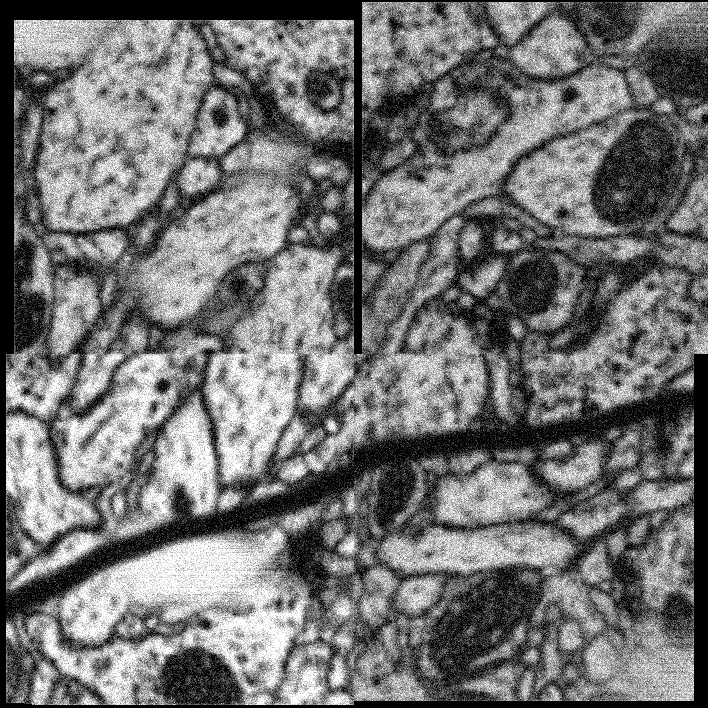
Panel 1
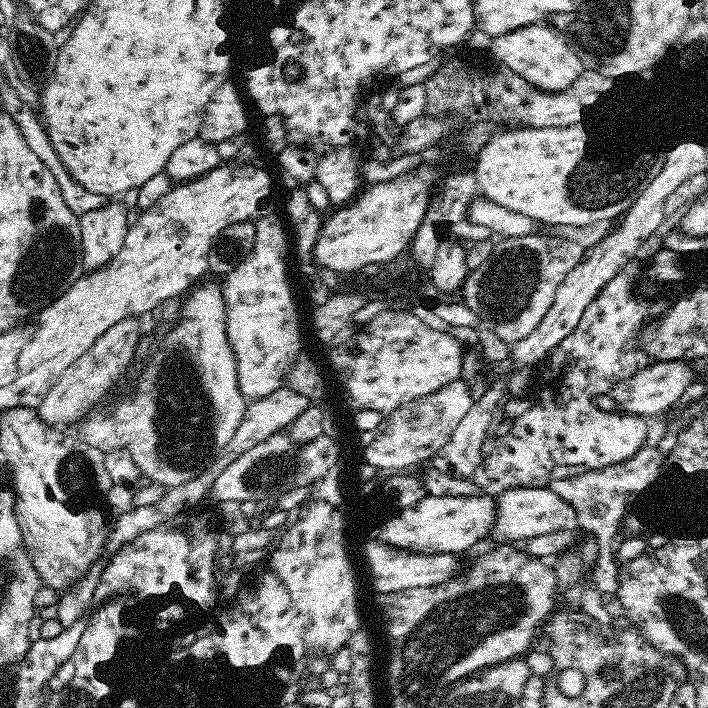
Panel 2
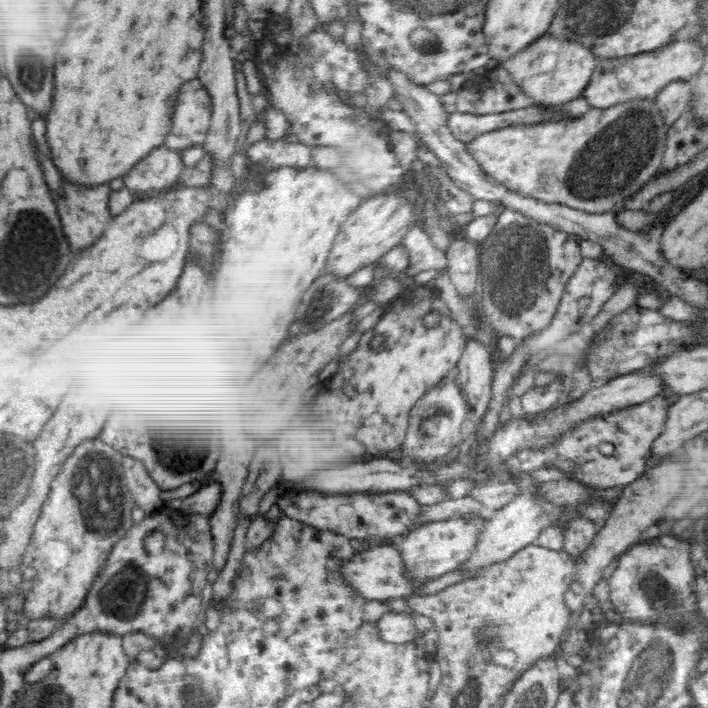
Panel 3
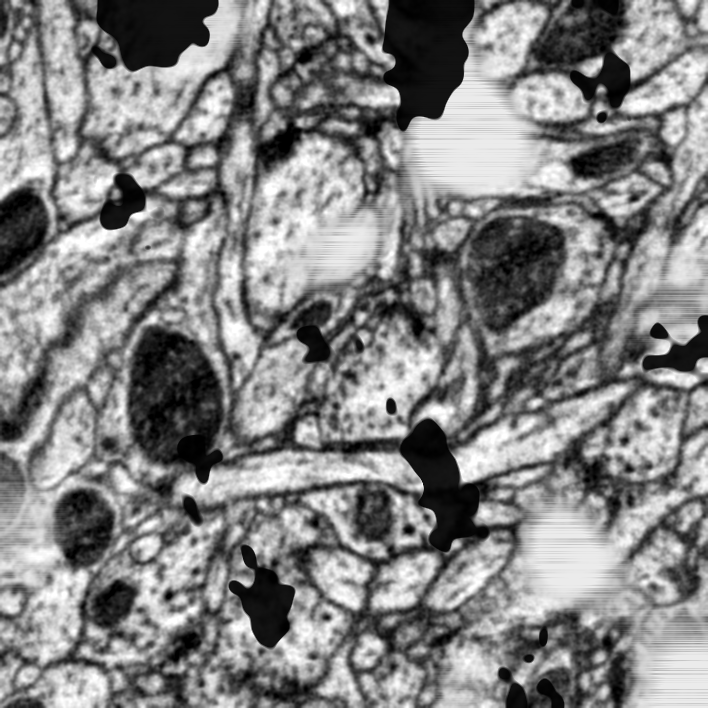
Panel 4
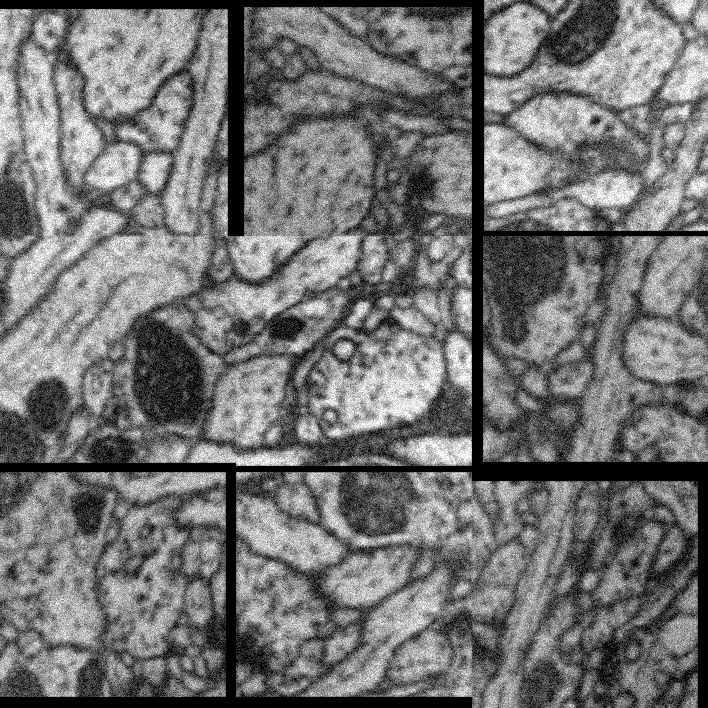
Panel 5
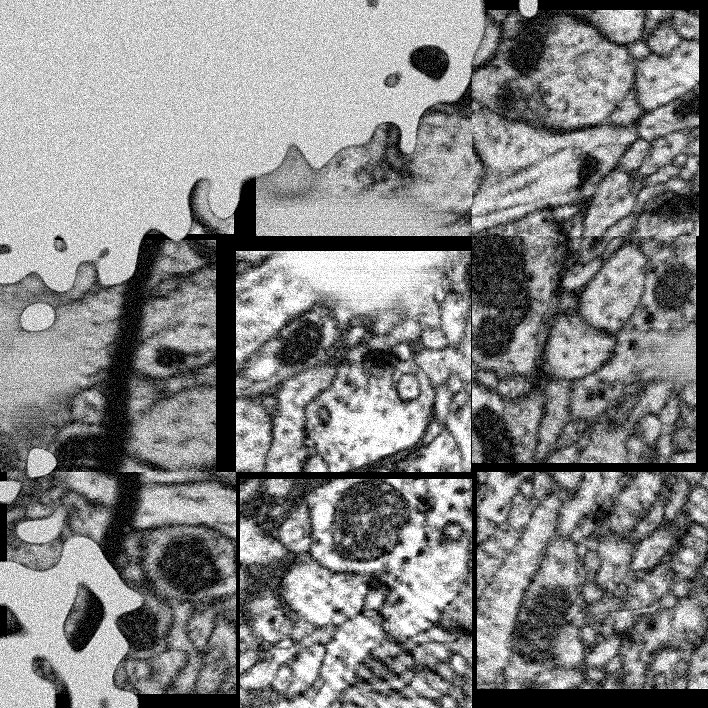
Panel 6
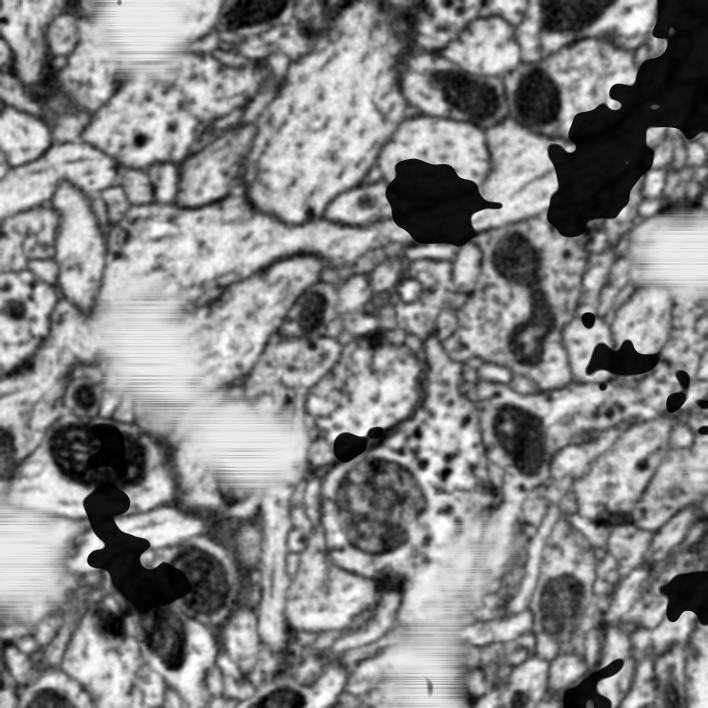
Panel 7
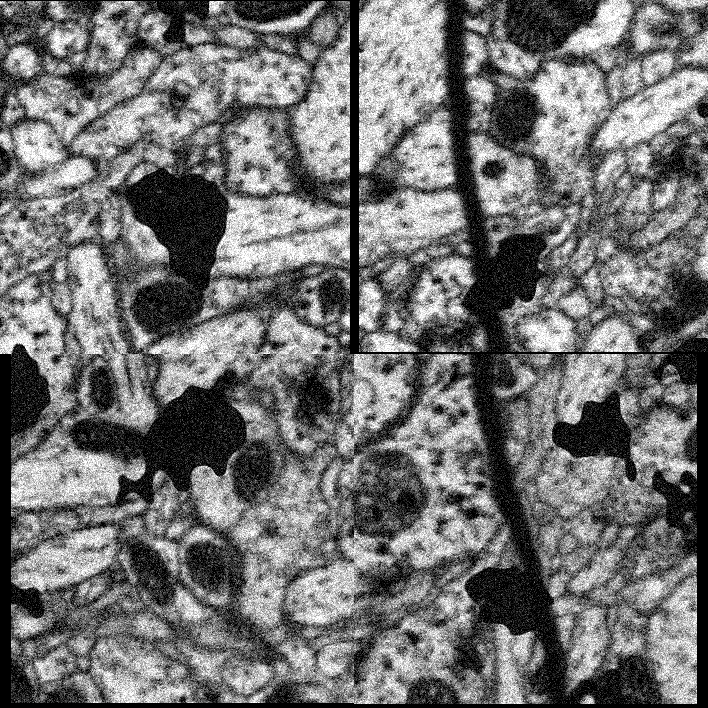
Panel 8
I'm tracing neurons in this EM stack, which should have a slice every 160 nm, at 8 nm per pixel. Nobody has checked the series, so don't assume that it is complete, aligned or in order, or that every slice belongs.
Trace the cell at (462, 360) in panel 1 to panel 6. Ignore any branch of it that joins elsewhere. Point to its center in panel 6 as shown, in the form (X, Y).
(369, 421)

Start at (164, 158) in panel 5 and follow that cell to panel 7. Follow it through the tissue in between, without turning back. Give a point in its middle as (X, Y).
(164, 178)

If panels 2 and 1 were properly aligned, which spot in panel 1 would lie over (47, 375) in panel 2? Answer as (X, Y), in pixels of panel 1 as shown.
(47, 394)

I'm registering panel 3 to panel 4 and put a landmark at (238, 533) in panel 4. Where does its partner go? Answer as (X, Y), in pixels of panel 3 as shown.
(237, 538)

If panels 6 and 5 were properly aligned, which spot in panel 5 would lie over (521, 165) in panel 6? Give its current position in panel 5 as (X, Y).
(562, 157)

